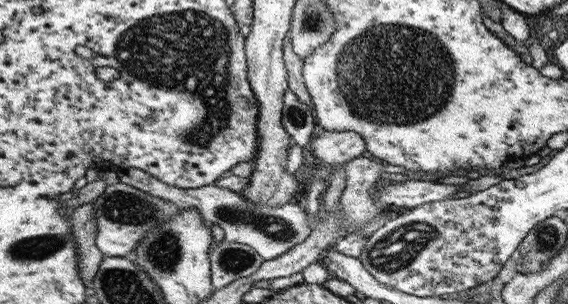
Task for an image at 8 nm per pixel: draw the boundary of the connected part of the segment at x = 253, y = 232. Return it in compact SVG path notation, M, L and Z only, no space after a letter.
M124 168L122 172L116 173L120 182L170 201L179 209L196 207L200 211L202 219L222 227L224 240L247 244L250 248L259 252L265 261L286 254L286 251L290 250L292 246L300 244L302 240L306 240L306 237L311 233L306 210L304 211L300 204L295 201L282 203L282 205L268 205L248 201L248 199L244 199L242 191L236 192L218 187L218 185L206 185L200 188L168 186L162 180L150 176L144 170L138 170L138 168Z

